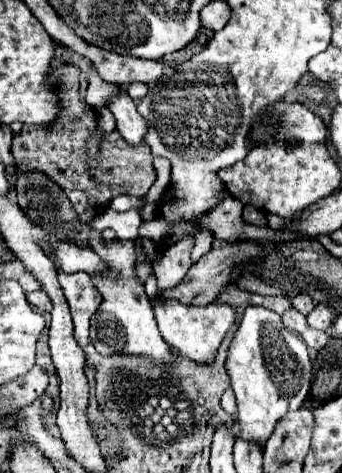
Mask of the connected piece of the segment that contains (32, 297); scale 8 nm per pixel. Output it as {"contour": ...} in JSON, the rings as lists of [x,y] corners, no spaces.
{"contour":[[[43,291],[29,293],[29,295],[27,295],[27,301],[29,301],[29,305],[31,305],[31,307],[35,307],[35,309],[37,309],[37,311],[41,311],[41,313],[51,313],[51,309],[53,309],[51,299],[49,299],[49,297],[47,297],[47,293],[43,293]]]}

